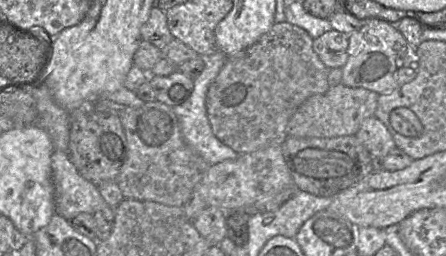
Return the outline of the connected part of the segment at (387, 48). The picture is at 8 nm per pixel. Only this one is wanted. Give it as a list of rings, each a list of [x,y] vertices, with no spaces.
[[[371,18],[357,31],[349,34],[348,60],[342,67],[342,84],[348,87],[361,87],[378,94],[390,93],[412,81],[418,72],[416,47],[410,45],[395,24]]]

